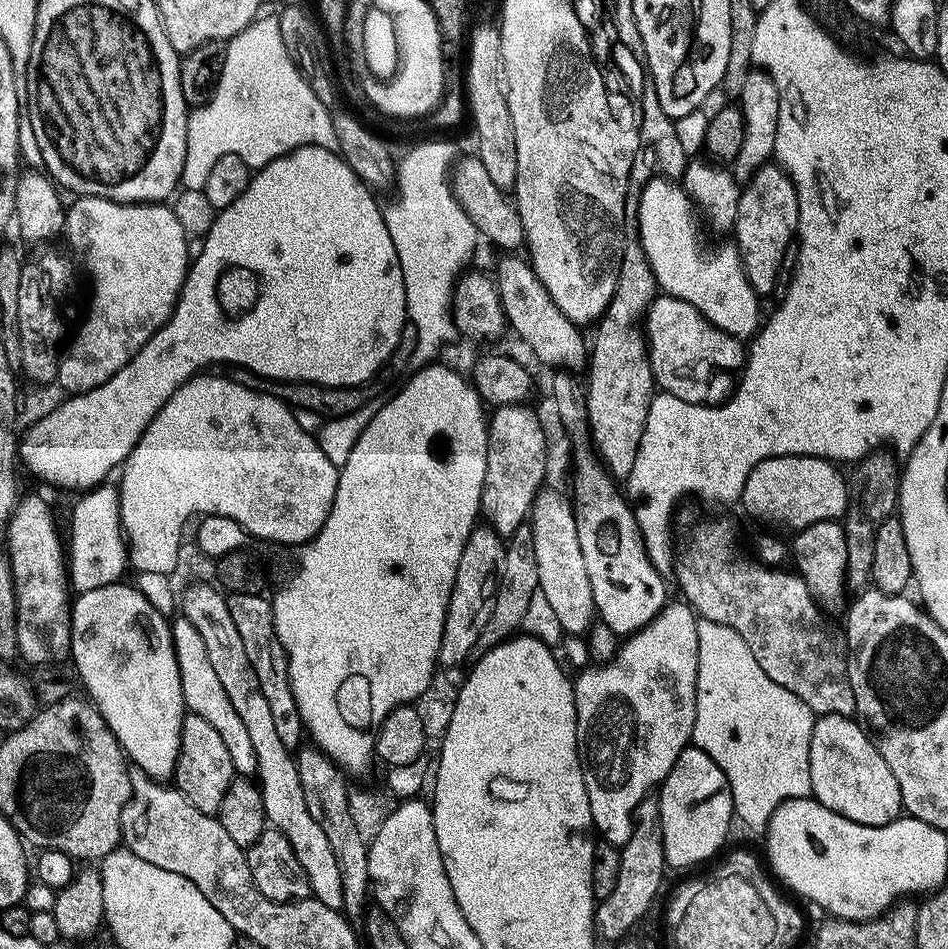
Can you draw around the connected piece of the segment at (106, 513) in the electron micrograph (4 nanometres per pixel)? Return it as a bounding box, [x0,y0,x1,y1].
[70,486,129,593]

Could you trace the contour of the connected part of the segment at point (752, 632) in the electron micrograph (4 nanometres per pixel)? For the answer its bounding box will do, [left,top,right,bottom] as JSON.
[674,520,856,717]

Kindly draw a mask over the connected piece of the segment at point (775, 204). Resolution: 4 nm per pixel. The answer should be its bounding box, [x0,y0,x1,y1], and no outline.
[734,162,800,298]

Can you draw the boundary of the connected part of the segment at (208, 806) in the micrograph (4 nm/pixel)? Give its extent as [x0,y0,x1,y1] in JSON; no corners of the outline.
[174,715,238,817]

